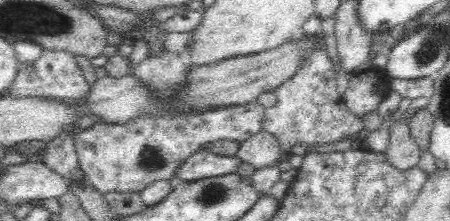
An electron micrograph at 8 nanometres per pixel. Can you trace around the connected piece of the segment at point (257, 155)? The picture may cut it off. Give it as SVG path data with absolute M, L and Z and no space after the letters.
M261 131L244 142L240 142L236 156L257 171L279 163L282 152L277 137Z

